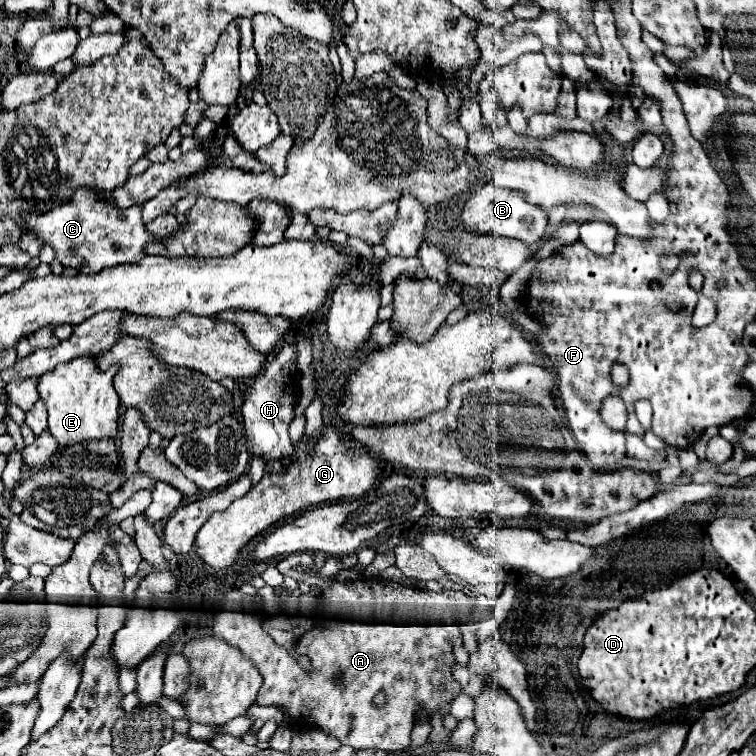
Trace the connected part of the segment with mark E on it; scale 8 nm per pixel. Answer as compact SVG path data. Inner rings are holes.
M79 357L41 377L39 393L49 413L49 433L57 439L59 449L117 437L119 397L111 383L115 371L115 367L109 371L99 371L93 357Z

